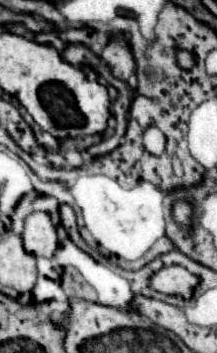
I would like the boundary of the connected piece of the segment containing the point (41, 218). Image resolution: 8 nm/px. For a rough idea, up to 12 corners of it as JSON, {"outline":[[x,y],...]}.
{"outline":[[49,213],[25,219],[23,245],[37,257],[59,247]]}

